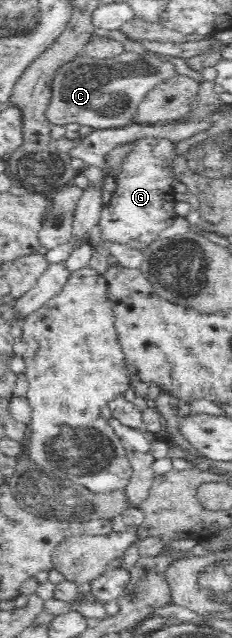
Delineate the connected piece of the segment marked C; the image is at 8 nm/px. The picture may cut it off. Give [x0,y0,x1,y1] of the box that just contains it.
[46,50,176,130]

